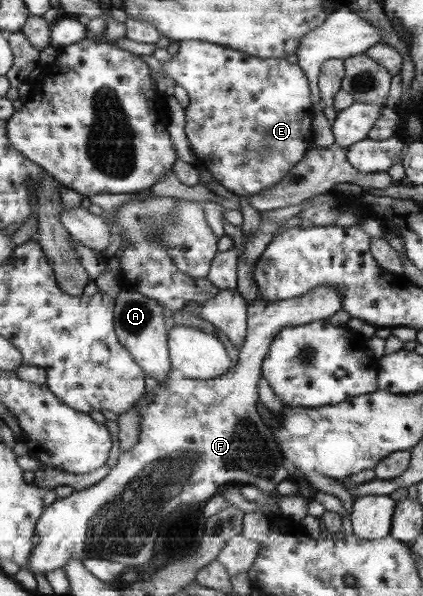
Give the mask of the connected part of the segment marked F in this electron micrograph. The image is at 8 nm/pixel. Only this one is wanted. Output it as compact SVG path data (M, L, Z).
M318 287L316 290L312 290L309 294L299 296L298 298L288 300L275 300L266 301L262 297L258 296L252 299L247 306L247 336L242 349L240 349L239 361L234 367L226 372L225 375L210 380L192 380L189 377L183 377L175 374L168 383L156 383L152 381L147 385L146 395L143 396L133 409L138 409L141 414L141 433L139 434L139 441L130 450L124 452L124 454L118 457L116 466L110 469L107 476L100 480L97 484L94 484L91 488L86 490L76 491L66 496L66 498L56 499L52 504L49 504L45 508L45 514L41 519L38 519L37 533L40 536L40 542L37 547L34 548L31 559L29 560L29 566L26 566L30 572L34 575L36 573L44 573L55 568L63 568L72 559L86 560L87 558L101 558L102 560L111 560L112 562L120 562L124 564L126 568L133 566L144 566L152 560L154 552L152 548L156 546L156 538L158 538L158 530L160 530L160 524L162 520L172 514L174 510L180 508L180 504L198 504L198 502L204 502L204 500L212 499L218 492L218 488L223 485L252 485L258 490L262 490L264 494L274 497L279 502L281 508L281 514L283 514L290 521L296 521L300 523L300 520L307 515L307 503L302 496L283 497L278 491L276 486L283 482L283 480L289 480L291 477L291 470L287 466L284 458L281 455L281 448L278 448L276 441L273 439L271 429L262 421L260 414L256 411L255 404L258 402L258 382L260 380L260 373L262 372L261 366L264 358L269 355L269 348L274 341L274 338L286 327L302 326L304 324L310 324L315 320L322 320L329 318L336 314L338 310L342 310L342 299L336 289L330 289L330 287Z

